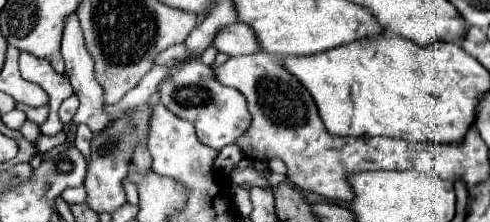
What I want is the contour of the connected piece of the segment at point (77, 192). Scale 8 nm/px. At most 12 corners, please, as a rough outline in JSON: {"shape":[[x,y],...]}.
{"shape":[[71,187],[61,195],[69,205],[85,203],[83,187]]}

